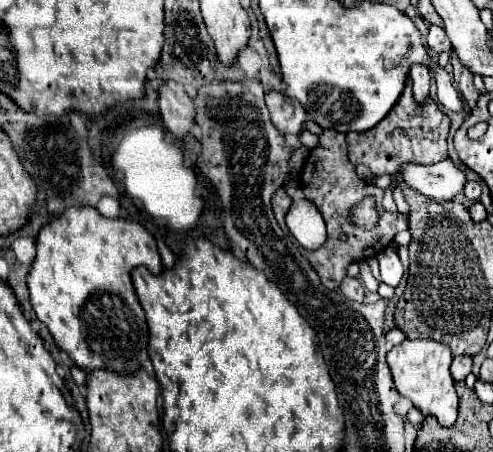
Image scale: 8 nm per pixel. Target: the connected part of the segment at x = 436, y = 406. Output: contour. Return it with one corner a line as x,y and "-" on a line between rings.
405,339
387,353
387,363
393,373
397,391
403,397
409,397
411,403
423,411
423,415
433,415
443,427
451,427
457,419
457,393
455,381
449,373
451,351
447,345
441,345
433,339

